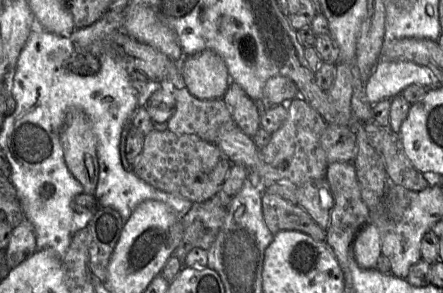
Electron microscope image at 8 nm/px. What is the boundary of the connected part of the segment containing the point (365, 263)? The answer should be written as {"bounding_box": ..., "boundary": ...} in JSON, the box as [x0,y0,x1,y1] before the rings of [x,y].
{"bounding_box":[352,221,381,268],"boundary":[[[368,221],[359,228],[352,242],[352,255],[362,268],[375,268],[381,255],[381,244],[380,233],[374,223]]]}

